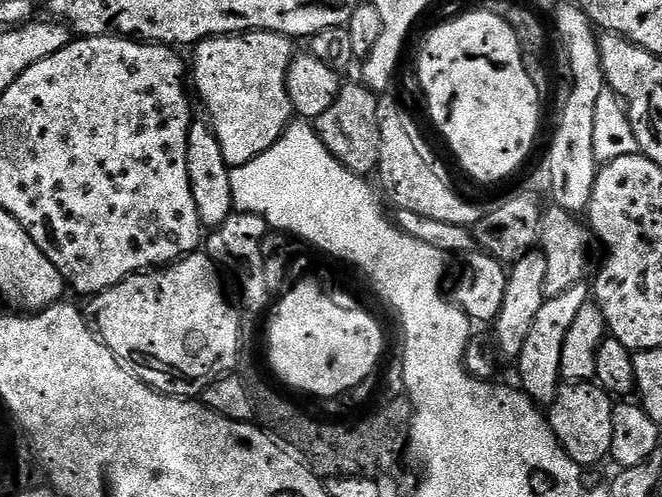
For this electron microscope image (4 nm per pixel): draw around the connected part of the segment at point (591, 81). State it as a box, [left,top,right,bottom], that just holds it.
[548,2,606,214]

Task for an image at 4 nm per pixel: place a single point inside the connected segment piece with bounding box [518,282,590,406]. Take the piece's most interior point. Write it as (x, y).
(541, 358)

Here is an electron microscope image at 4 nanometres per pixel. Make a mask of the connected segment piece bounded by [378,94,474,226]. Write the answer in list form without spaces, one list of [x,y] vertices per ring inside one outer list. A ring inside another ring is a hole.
[[[379,97],[378,126],[380,127],[380,163],[378,177],[384,187],[383,195],[396,203],[399,210],[422,214],[422,218],[434,218],[438,222],[471,225],[474,220],[472,208],[456,193],[448,168],[436,157],[426,137],[420,133],[416,120],[392,97]]]

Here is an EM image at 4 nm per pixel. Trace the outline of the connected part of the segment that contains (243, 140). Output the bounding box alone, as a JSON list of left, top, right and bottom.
[195,32,294,169]

